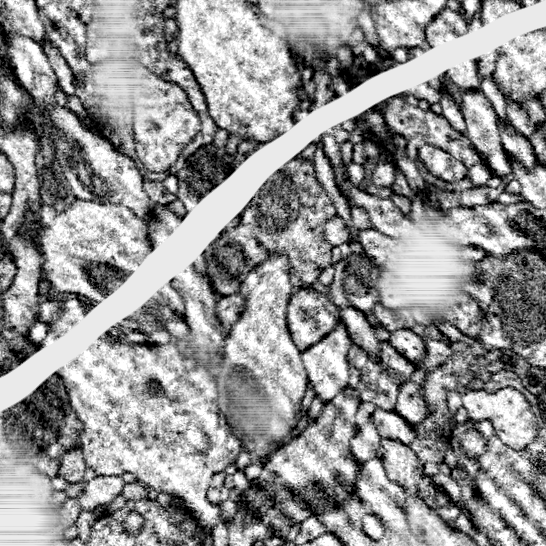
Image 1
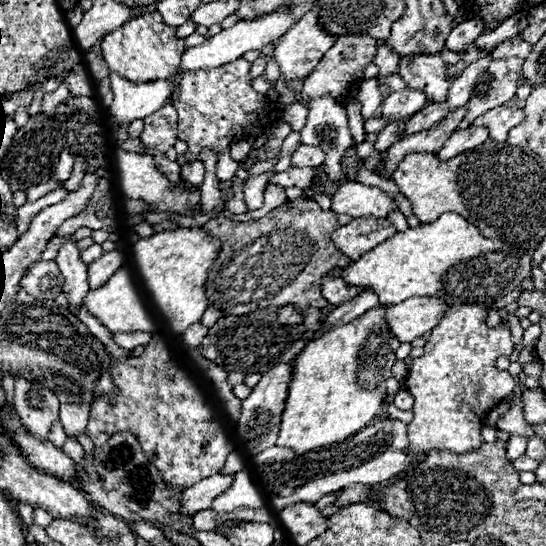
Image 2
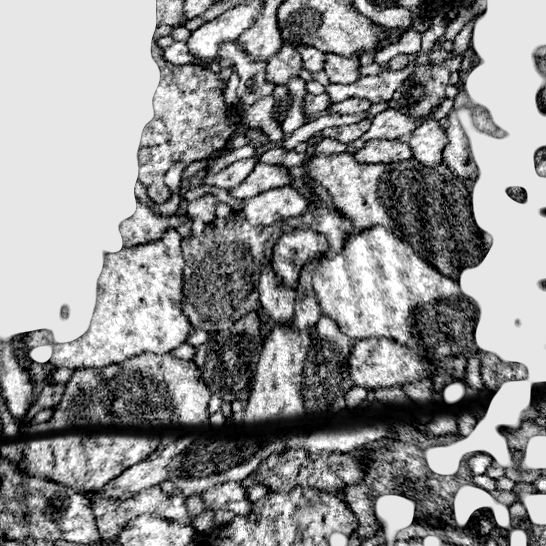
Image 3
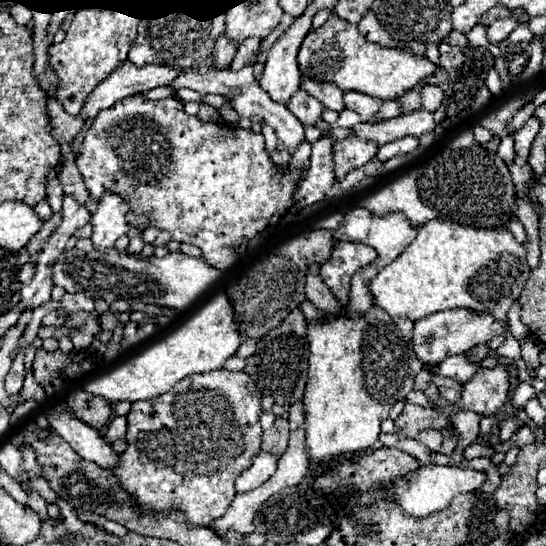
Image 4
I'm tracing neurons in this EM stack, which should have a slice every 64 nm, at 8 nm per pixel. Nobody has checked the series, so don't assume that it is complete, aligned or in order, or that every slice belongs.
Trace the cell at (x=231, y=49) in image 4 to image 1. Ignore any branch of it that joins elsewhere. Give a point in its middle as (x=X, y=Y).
(x=516, y=145)

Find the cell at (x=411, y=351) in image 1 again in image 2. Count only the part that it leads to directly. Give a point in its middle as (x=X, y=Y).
(x=401, y=107)

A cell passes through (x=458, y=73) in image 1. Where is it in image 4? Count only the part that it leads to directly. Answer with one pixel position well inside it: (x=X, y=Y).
(x=10, y=226)

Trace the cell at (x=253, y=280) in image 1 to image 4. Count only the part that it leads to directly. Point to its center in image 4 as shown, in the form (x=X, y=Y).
(x=450, y=267)

